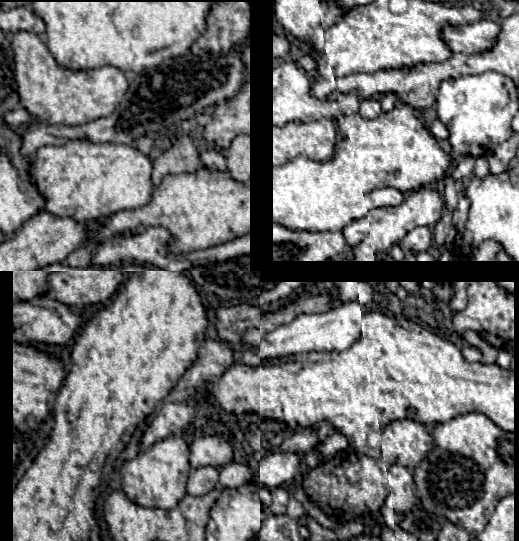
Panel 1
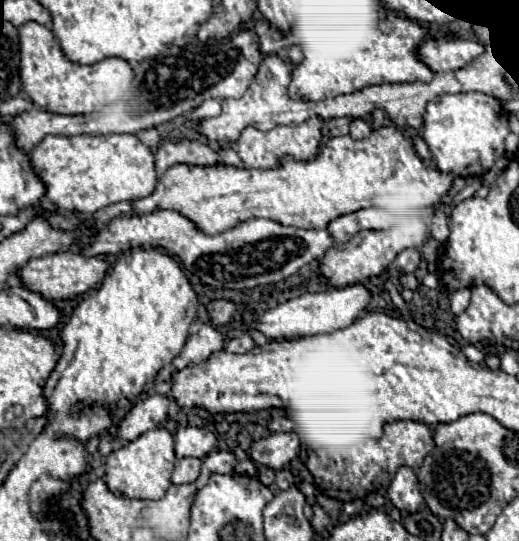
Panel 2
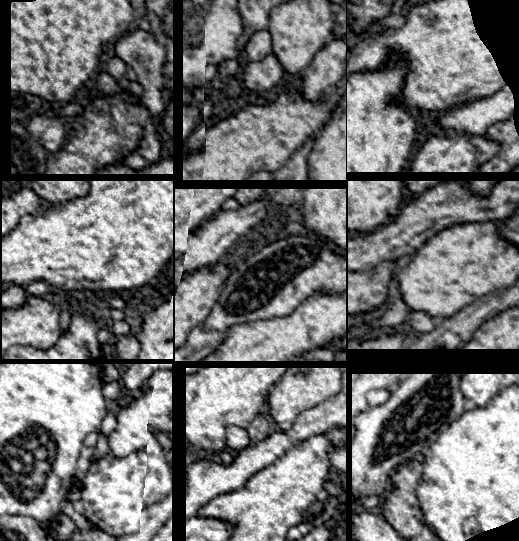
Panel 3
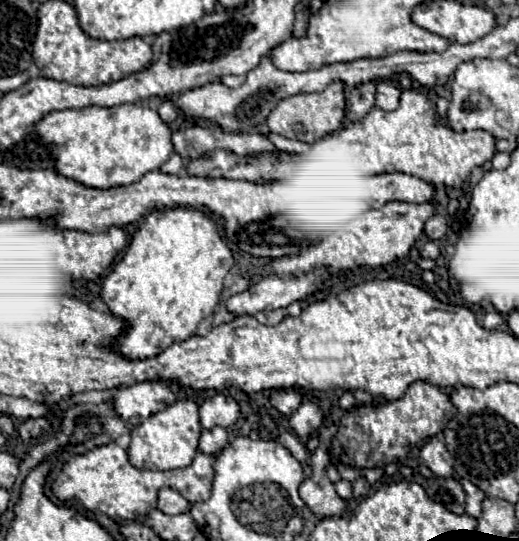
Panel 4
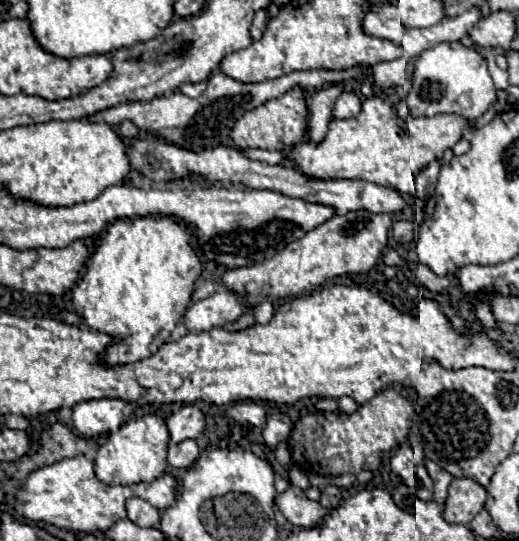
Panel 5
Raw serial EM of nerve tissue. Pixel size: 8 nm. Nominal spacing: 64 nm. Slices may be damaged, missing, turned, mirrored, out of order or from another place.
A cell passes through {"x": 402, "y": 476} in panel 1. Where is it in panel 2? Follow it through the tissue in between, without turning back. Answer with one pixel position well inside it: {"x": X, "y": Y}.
{"x": 405, "y": 493}

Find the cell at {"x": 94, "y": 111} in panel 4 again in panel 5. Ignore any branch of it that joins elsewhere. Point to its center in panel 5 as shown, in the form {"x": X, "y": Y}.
{"x": 58, "y": 164}

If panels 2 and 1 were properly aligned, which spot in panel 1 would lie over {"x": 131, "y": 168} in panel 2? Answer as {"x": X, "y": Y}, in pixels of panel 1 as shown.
{"x": 122, "y": 180}

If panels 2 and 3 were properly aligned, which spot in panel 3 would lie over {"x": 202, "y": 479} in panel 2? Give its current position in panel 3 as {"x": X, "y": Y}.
{"x": 239, "y": 44}

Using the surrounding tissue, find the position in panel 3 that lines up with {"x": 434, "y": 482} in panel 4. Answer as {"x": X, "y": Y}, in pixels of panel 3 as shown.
{"x": 37, "y": 109}

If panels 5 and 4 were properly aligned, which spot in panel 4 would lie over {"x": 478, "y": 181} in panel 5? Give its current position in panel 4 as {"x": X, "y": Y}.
{"x": 515, "y": 199}

